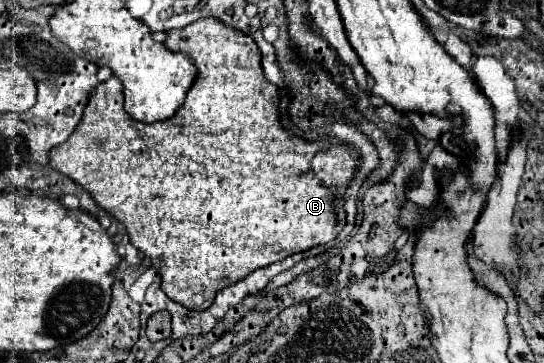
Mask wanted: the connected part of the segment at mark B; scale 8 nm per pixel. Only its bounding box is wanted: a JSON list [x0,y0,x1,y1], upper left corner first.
[51,18,359,310]

